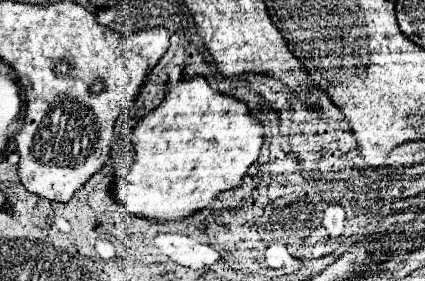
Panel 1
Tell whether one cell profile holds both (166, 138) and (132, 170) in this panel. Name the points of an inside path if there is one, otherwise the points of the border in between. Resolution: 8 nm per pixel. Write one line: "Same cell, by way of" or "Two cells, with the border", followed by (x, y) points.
Same cell, by way of (173, 141), (168, 154)

